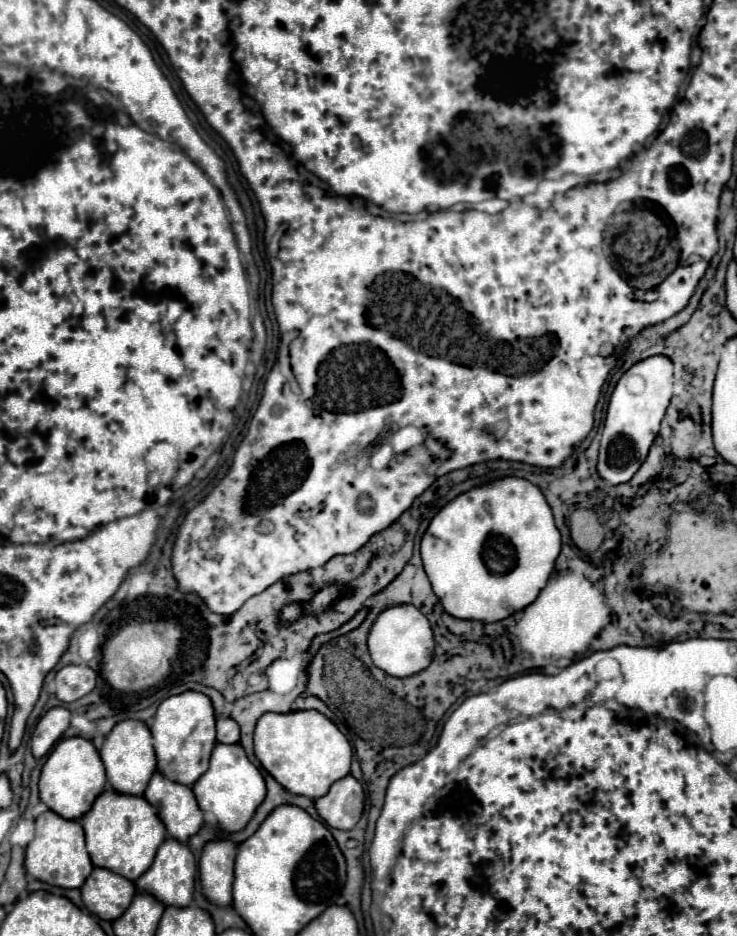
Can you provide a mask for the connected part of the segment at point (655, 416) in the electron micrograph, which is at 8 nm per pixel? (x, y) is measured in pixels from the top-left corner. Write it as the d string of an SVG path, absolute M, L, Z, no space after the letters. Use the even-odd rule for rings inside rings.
M651 356L647 360L641 360L619 378L611 394L607 418L601 432L597 472L603 480L617 486L629 482L635 476L639 466L645 462L647 452L659 432L659 424L665 416L671 396L673 396L673 364L667 356Z

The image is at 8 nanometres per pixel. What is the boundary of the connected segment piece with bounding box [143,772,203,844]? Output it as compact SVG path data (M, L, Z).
M155 772L145 790L145 800L155 808L157 816L167 828L167 834L181 844L187 844L203 824L203 812L193 800L189 786L169 782L165 776Z

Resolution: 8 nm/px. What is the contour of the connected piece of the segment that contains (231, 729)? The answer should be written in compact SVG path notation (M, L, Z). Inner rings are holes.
M231 718L217 720L217 742L219 744L237 744L239 742L239 728L237 722Z

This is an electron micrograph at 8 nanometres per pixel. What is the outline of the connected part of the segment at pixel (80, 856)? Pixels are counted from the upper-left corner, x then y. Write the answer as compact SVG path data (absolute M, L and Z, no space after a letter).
M47 810L35 820L35 838L25 850L25 870L35 880L57 888L81 888L93 870L89 854L85 852L85 834L77 820L65 820Z

